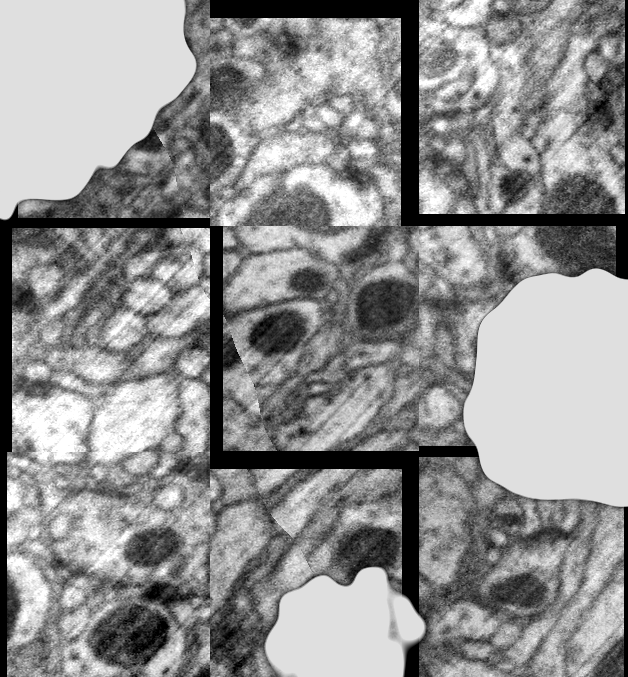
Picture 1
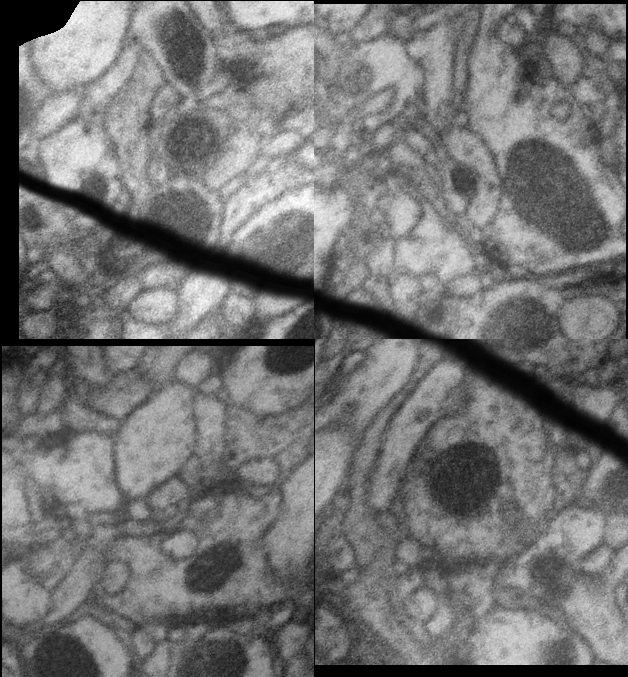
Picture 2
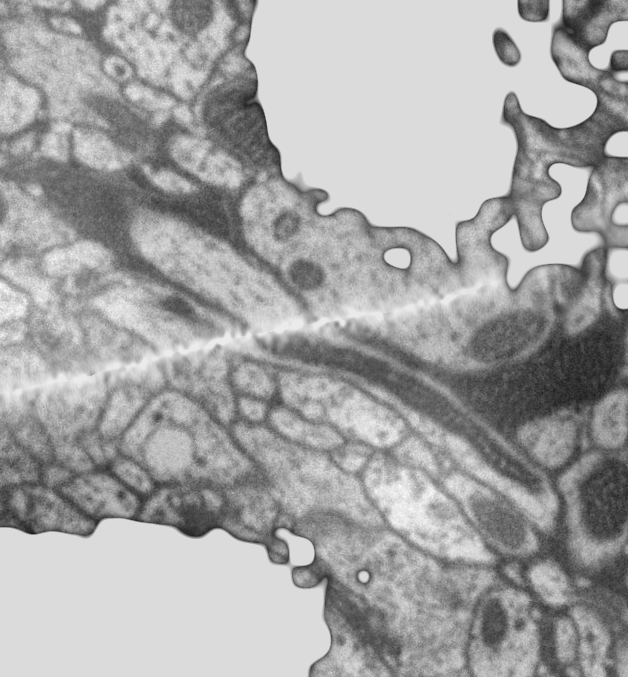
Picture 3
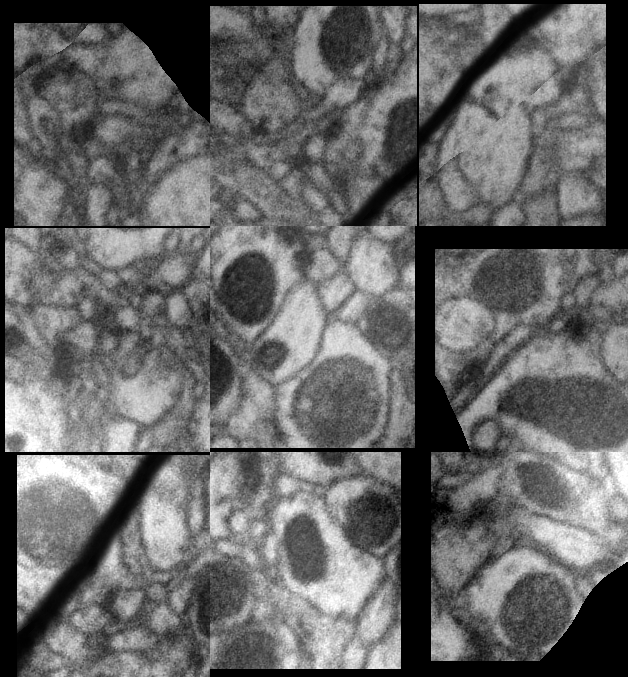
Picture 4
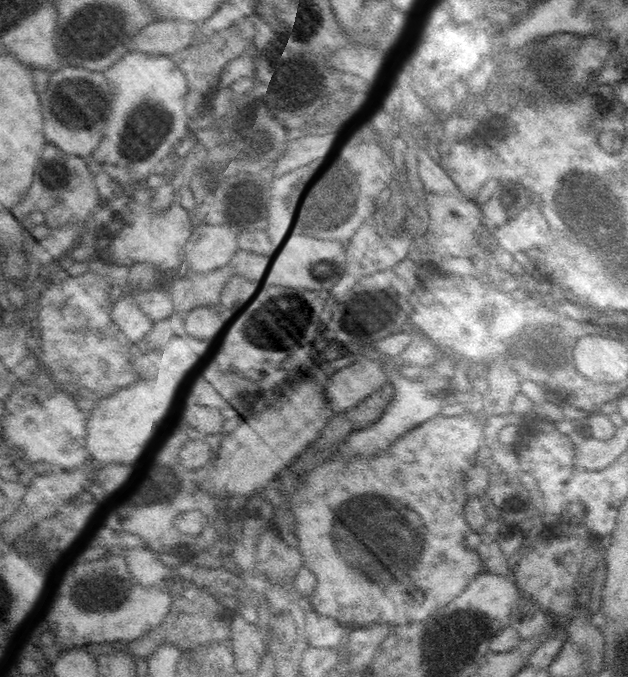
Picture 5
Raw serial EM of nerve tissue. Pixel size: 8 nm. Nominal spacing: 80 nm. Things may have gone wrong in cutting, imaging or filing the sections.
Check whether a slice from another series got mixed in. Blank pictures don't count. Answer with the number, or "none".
3

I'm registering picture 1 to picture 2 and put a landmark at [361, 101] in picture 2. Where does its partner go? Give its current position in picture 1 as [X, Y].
[435, 80]

